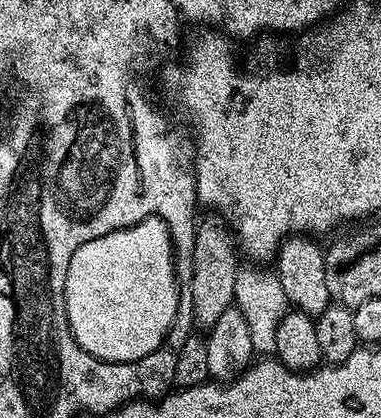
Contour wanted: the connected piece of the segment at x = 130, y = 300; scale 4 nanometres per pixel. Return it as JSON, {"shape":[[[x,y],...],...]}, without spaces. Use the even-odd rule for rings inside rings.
{"shape":[[[151,215],[135,225],[112,231],[103,237],[95,237],[95,241],[87,241],[83,245],[79,245],[79,249],[75,249],[74,256],[71,257],[71,265],[67,265],[66,311],[69,328],[75,337],[75,341],[79,341],[79,345],[83,349],[87,349],[87,353],[91,353],[103,361],[126,363],[127,361],[139,361],[139,357],[147,357],[147,353],[155,353],[155,349],[161,347],[165,338],[169,336],[169,330],[173,327],[179,309],[180,296],[181,289],[177,282],[177,264],[175,262],[173,238],[169,236],[169,227],[165,224],[165,220],[159,215]]]}

